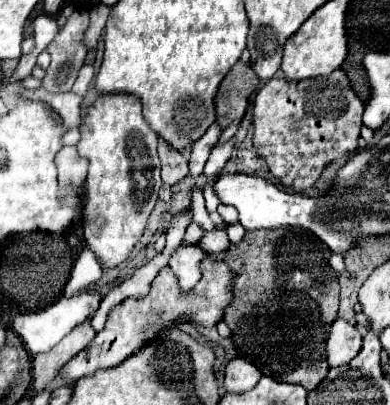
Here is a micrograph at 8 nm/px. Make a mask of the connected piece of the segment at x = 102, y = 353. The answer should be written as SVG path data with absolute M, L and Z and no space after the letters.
M223 253L207 255L207 259L203 261L201 267L203 267L203 279L189 293L181 293L171 269L163 267L159 271L159 275L155 277L149 295L145 295L141 299L125 299L117 307L113 307L107 317L105 329L95 335L95 339L89 343L89 347L85 347L79 355L75 355L71 361L67 361L67 365L61 367L59 377L65 383L73 383L85 375L93 375L99 369L109 369L109 367L119 365L123 359L129 357L129 353L139 351L139 347L143 347L147 341L155 339L159 335L159 331L177 325L179 317L191 321L193 325L203 325L203 327L217 325L223 319L223 309L231 301L229 285L231 285L233 273L223 263Z

